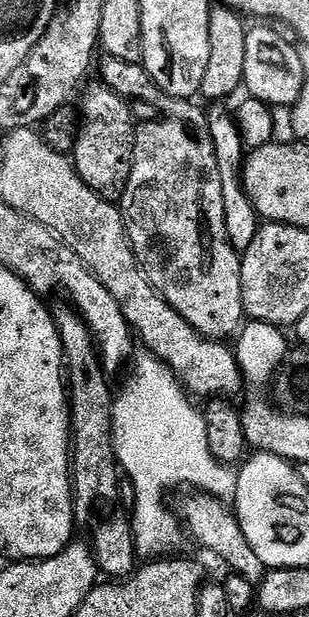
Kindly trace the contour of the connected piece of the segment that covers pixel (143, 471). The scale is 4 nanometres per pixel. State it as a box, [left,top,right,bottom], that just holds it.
[113,353,237,557]

